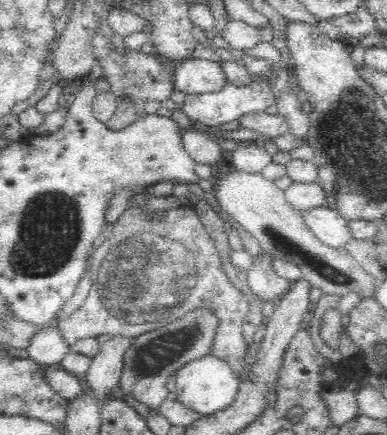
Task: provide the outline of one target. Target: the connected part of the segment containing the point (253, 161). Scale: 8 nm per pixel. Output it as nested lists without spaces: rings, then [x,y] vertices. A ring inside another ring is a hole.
[[[239,143],[236,150],[228,152],[227,163],[233,168],[248,173],[261,173],[264,166],[273,161],[268,147],[253,143]]]

